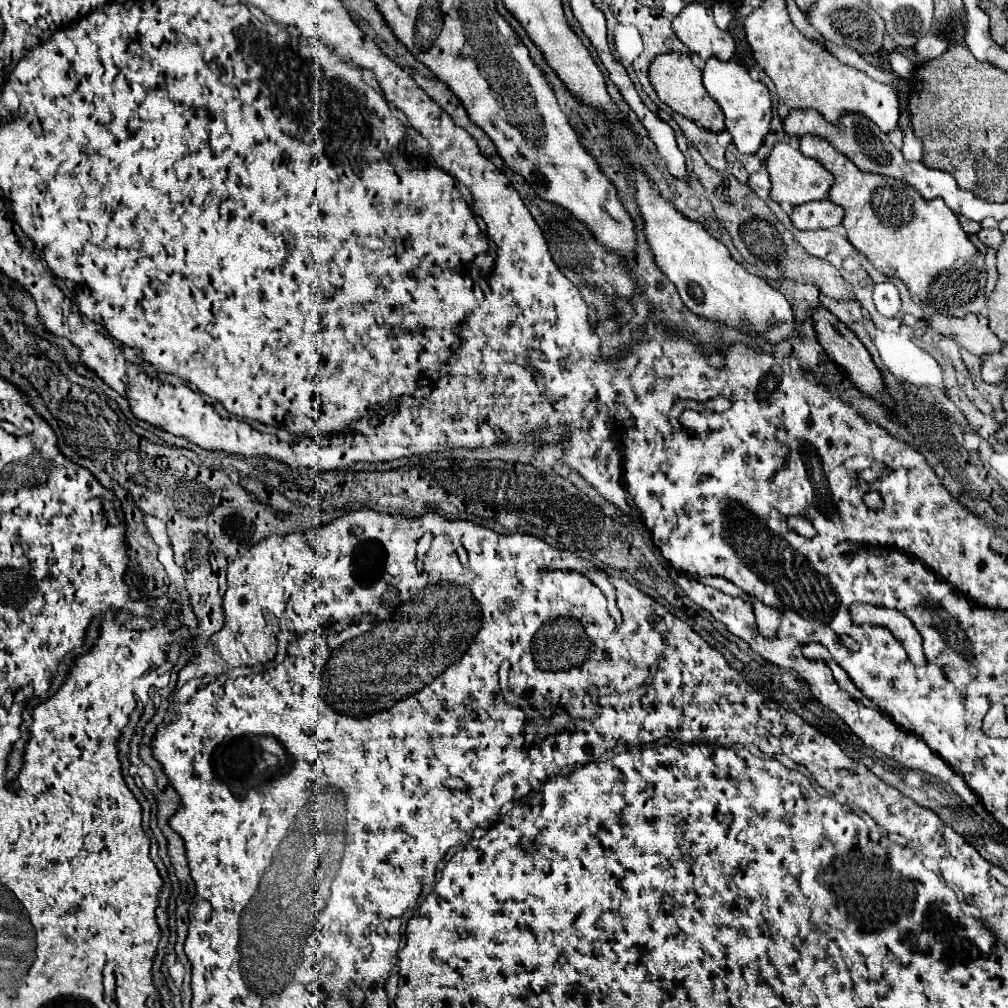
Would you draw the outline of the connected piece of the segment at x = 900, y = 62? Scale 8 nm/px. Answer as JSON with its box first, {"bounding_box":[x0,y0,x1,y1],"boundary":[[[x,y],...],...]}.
{"bounding_box":[889,52,913,78],"boundary":[[[889,52],[889,62],[891,62],[891,68],[899,74],[899,76],[903,76],[903,78],[911,78],[913,76],[913,64],[903,56],[903,54],[899,54],[899,52]]]}

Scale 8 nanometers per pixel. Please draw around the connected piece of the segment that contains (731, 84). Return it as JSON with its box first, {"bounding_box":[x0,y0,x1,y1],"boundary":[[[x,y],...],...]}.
{"bounding_box":[703,60,771,154],"boundary":[[[707,60],[703,68],[703,86],[709,96],[721,106],[725,114],[725,130],[731,134],[735,148],[741,154],[755,154],[763,144],[763,138],[769,132],[771,124],[771,96],[763,82],[757,82],[749,76],[747,68],[735,60]]]}

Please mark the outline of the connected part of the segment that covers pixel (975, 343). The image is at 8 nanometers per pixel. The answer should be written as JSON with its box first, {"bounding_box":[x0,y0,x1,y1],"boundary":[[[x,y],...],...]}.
{"bounding_box":[927,314,1003,356],"boundary":[[[933,314],[927,318],[927,324],[975,356],[983,356],[983,352],[995,352],[995,348],[1003,346],[989,330],[987,318],[981,314],[967,314],[965,318]]]}

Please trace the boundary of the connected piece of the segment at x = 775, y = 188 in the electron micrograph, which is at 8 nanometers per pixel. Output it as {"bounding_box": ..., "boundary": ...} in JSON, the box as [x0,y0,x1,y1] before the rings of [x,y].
{"bounding_box":[765,144,833,206],"boundary":[[[775,144],[769,158],[765,160],[765,166],[771,174],[771,200],[775,202],[787,202],[791,206],[799,206],[811,200],[823,200],[827,198],[827,192],[833,184],[833,176],[817,160],[803,156],[791,144]]]}

